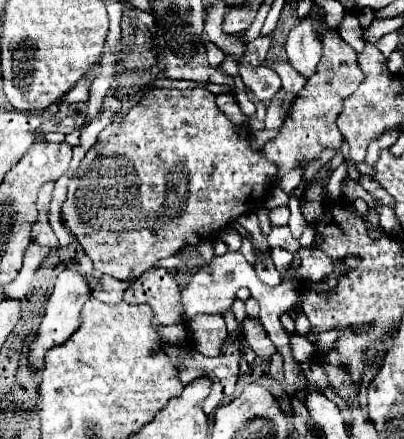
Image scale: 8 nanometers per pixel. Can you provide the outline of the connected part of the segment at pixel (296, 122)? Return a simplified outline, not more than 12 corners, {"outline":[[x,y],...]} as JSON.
{"outline":[[322,28],[322,60],[262,150],[274,180],[342,150],[336,118],[362,82],[354,48]]}

